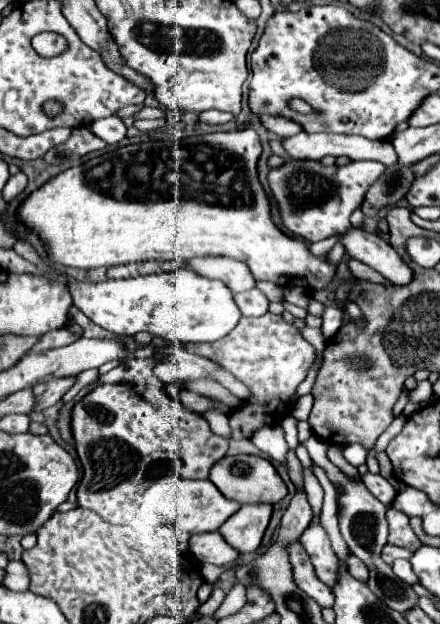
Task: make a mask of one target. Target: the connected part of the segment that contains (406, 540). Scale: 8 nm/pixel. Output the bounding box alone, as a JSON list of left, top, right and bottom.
[387,508,421,546]

